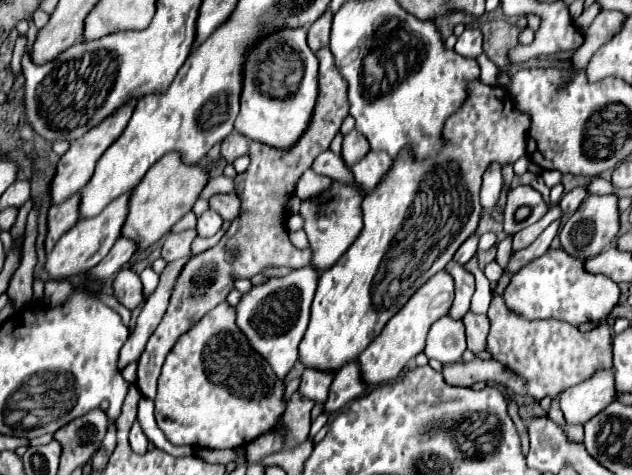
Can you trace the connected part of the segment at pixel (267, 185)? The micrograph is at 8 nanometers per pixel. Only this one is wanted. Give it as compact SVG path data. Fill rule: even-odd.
M320 49L316 53L320 61L320 95L318 95L318 105L312 117L312 125L308 127L308 133L300 137L294 149L288 153L276 153L276 149L268 149L266 145L260 143L250 143L250 167L242 173L236 175L234 179L234 191L242 201L244 213L238 217L238 221L232 221L220 243L200 255L194 255L182 269L176 289L172 291L172 301L170 307L148 339L148 345L144 353L140 355L138 361L138 379L136 385L140 393L146 399L154 399L156 395L156 381L160 377L160 367L168 355L168 351L176 345L180 335L184 335L194 323L198 323L210 309L214 309L218 303L226 301L228 293L234 289L236 279L252 279L258 273L264 273L268 267L290 267L290 269L300 269L310 265L310 255L312 251L300 251L296 249L288 233L284 233L284 219L286 219L286 205L288 199L294 193L296 181L300 175L312 167L312 161L324 153L330 147L332 137L340 131L340 125L344 117L348 115L350 103L348 103L348 85L342 79L334 55L330 49Z

